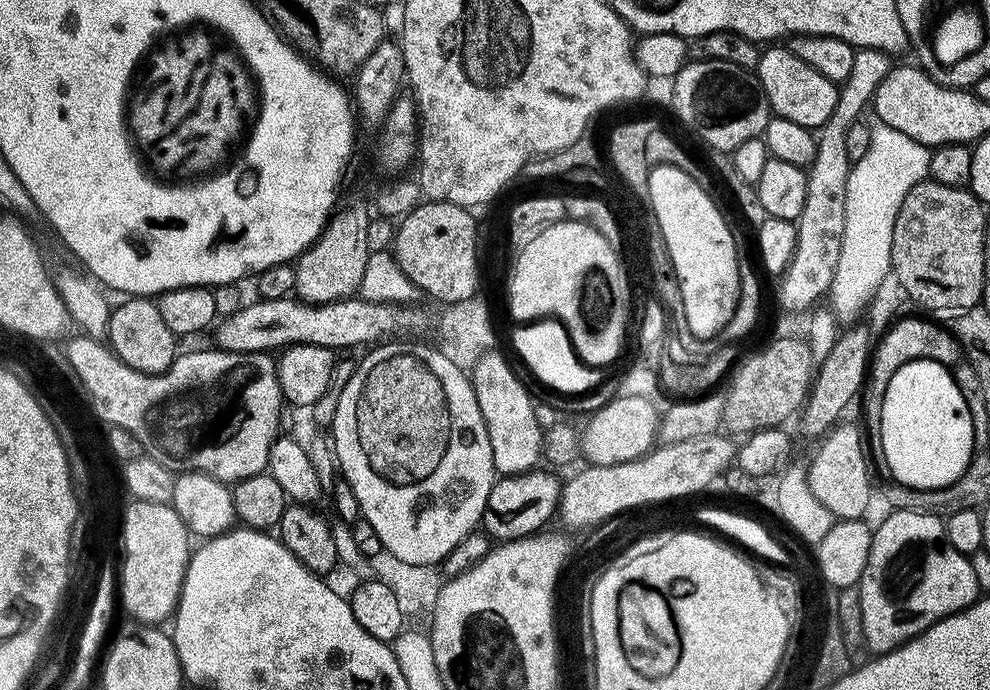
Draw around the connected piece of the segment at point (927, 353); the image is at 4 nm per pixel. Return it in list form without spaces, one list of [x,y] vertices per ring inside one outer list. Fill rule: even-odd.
[[[897,319],[891,325],[890,335],[887,337],[888,344],[877,343],[870,356],[867,365],[867,377],[863,384],[862,395],[859,397],[858,405],[864,411],[864,424],[866,429],[866,448],[869,453],[882,452],[882,434],[880,433],[880,419],[882,418],[882,402],[886,394],[886,388],[890,386],[890,378],[911,360],[931,357],[945,366],[956,366],[961,363],[962,349],[955,336],[948,331],[943,323],[935,324],[932,320],[902,320]],[[880,344],[880,345],[878,345]],[[936,348],[936,352],[934,351]],[[868,427],[868,432],[867,428]]]

